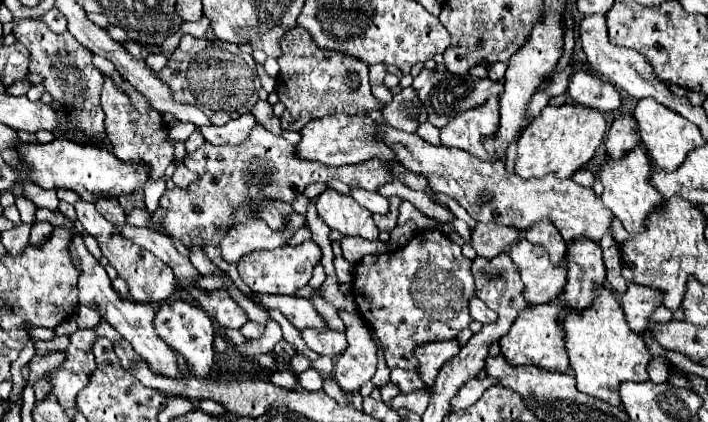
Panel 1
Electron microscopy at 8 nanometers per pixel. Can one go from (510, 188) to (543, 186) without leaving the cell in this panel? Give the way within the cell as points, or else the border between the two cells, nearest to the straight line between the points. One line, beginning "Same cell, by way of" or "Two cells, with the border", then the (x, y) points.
Same cell, by way of (526, 191)

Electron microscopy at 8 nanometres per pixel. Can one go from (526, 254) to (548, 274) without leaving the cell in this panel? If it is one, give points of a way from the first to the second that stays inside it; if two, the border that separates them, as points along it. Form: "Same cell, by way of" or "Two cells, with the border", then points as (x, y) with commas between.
Same cell, by way of (538, 266)

